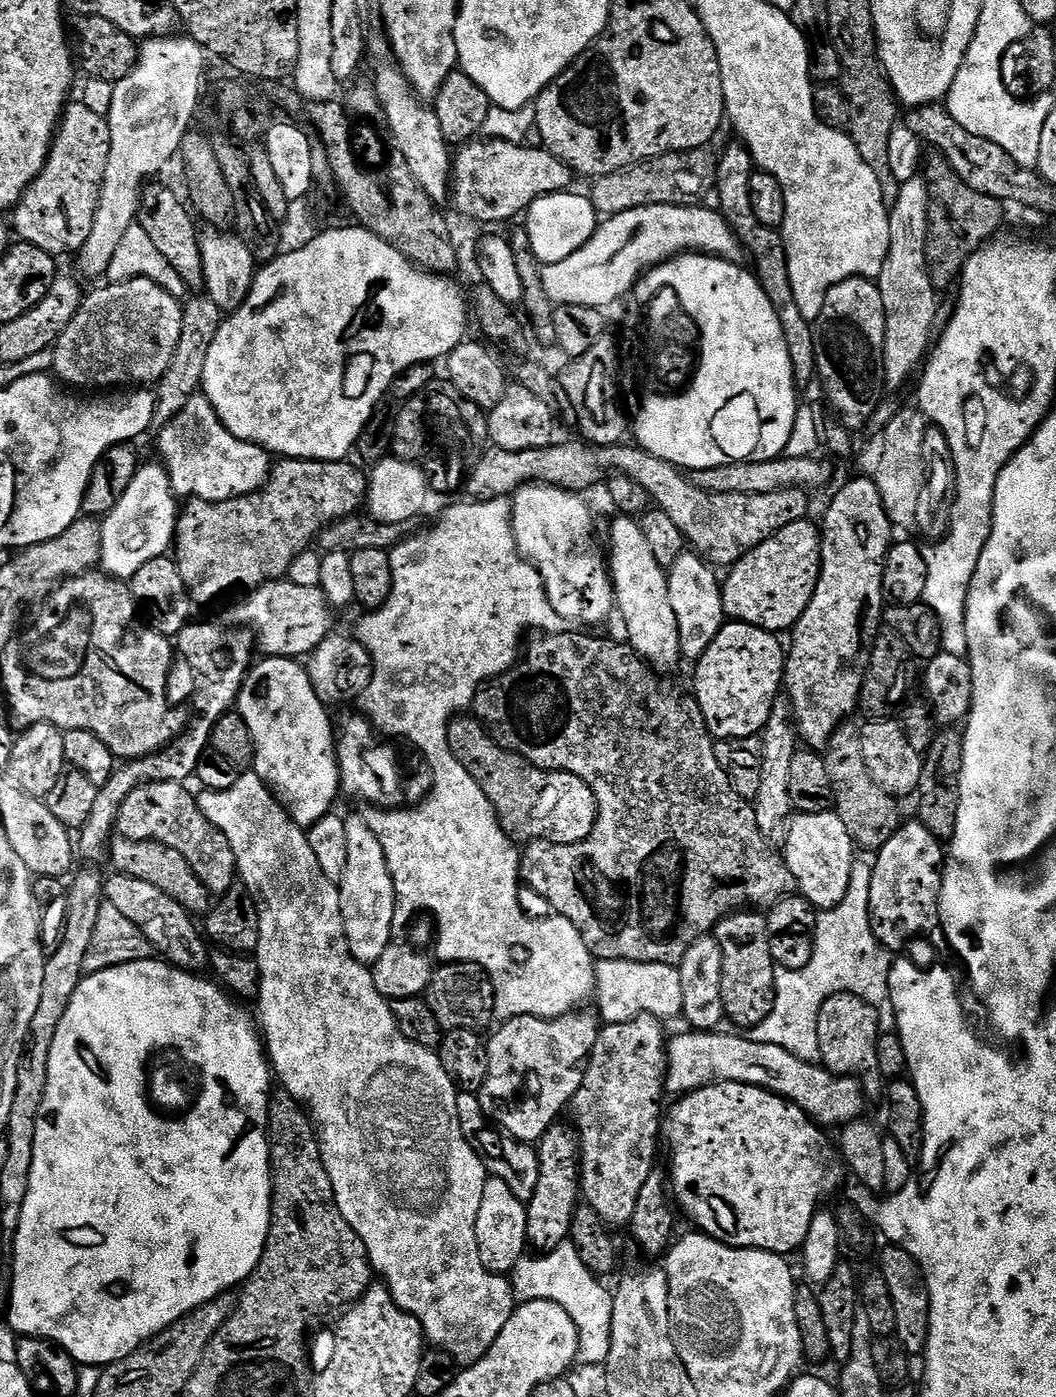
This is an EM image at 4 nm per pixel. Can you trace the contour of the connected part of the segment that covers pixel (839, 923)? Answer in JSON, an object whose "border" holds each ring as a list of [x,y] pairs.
{"border":[[[858,858],[853,859],[850,870],[850,886],[846,890],[846,898],[842,898],[842,902],[838,902],[838,906],[823,909],[816,917],[816,941],[810,962],[798,970],[777,967],[774,1008],[770,1011],[770,1016],[760,1025],[747,1029],[746,1035],[749,1040],[782,1046],[782,1050],[786,1050],[798,1058],[813,1062],[819,1061],[818,1014],[824,1003],[839,992],[849,992],[862,998],[870,1006],[874,1006],[880,1019],[881,1033],[896,1032],[894,1002],[890,998],[890,970],[894,963],[894,956],[889,949],[880,947],[880,943],[874,938],[874,930],[870,926],[872,866],[873,864],[870,862],[862,862]]]}

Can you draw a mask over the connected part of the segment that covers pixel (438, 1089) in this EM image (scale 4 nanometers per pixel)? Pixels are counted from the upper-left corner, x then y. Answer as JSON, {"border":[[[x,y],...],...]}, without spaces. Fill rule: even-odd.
{"border":[[[352,955],[344,960],[344,967],[319,971],[283,970],[260,972],[258,1001],[260,1000],[260,1016],[258,1024],[262,1029],[262,1039],[266,1045],[266,1055],[270,1067],[282,1083],[283,1091],[302,1104],[306,1105],[317,1129],[320,1141],[322,1162],[326,1166],[326,1174],[330,1174],[332,1189],[336,1195],[336,1205],[350,1222],[350,1226],[366,1242],[368,1257],[372,1263],[372,1271],[392,1292],[394,1302],[402,1310],[406,1310],[422,1326],[427,1343],[439,1351],[448,1352],[456,1359],[457,1365],[476,1364],[494,1346],[498,1334],[502,1334],[502,1326],[510,1322],[518,1301],[512,1294],[509,1277],[486,1270],[482,1266],[482,1258],[478,1254],[478,1206],[482,1206],[482,1190],[490,1175],[484,1165],[484,1157],[474,1147],[473,1141],[466,1138],[462,1130],[462,1122],[458,1118],[458,1089],[456,1083],[446,1074],[439,1055],[431,1048],[423,1048],[410,1038],[406,1038],[398,1030],[398,1022],[392,1013],[392,1005],[375,988],[373,969],[369,965],[355,960]]]}

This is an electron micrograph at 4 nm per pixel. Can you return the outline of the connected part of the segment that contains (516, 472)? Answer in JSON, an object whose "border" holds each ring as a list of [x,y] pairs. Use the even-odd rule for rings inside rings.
{"border":[[[624,442],[619,446],[560,443],[517,452],[489,447],[472,468],[472,475],[466,481],[466,492],[477,500],[493,500],[499,496],[511,497],[525,485],[554,484],[580,494],[585,491],[583,488],[594,487],[609,474],[629,476],[648,491],[649,497],[666,514],[670,514],[678,530],[682,530],[685,541],[713,566],[736,564],[751,548],[766,542],[778,534],[778,530],[790,526],[790,522],[798,522],[809,515],[809,493],[803,488],[783,488],[770,494],[710,494],[706,490],[698,490],[698,486],[694,486],[675,464],[631,443]]]}

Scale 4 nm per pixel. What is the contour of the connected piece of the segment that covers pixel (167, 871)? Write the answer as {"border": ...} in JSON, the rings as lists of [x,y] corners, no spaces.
{"border":[[[117,835],[110,844],[110,861],[112,868],[122,875],[132,876],[141,879],[142,882],[152,883],[158,890],[172,896],[177,903],[189,913],[207,913],[213,907],[214,896],[209,892],[207,886],[194,874],[190,862],[178,854],[170,846],[160,844],[156,840],[131,840],[125,836]]]}

